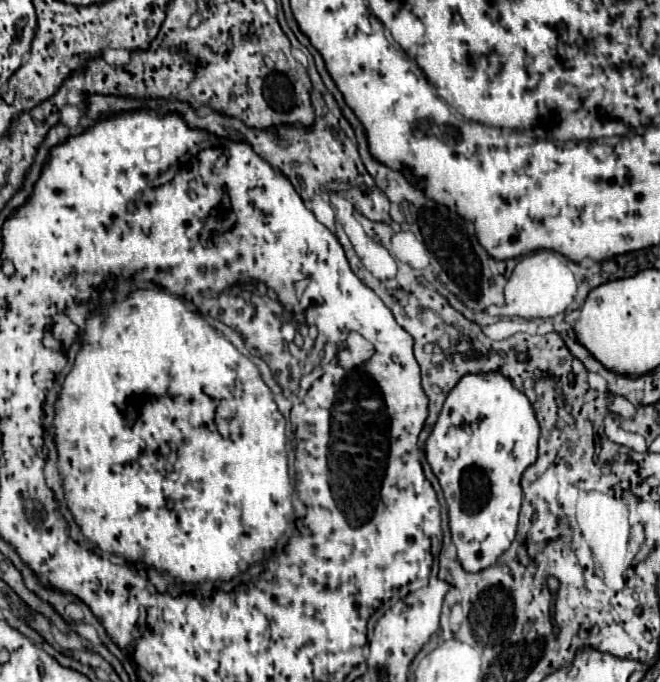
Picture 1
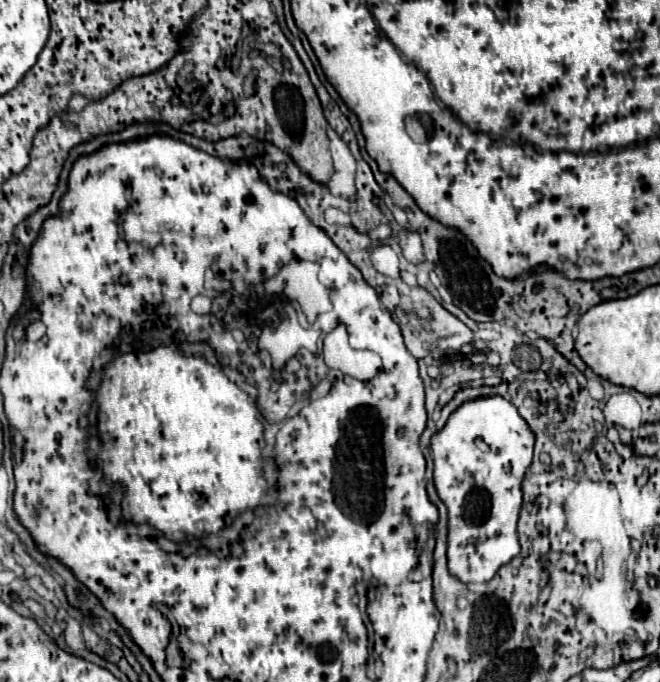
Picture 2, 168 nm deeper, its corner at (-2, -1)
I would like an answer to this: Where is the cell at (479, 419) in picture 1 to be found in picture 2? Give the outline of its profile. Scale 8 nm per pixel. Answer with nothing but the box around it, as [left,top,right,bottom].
[432,397,534,583]

